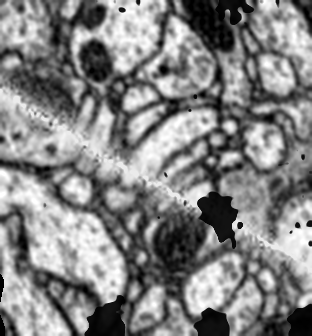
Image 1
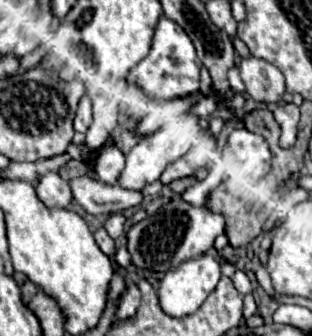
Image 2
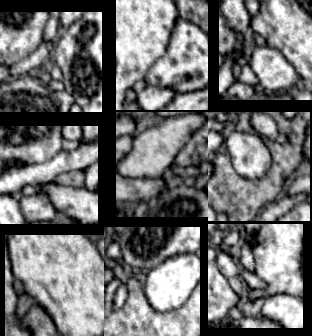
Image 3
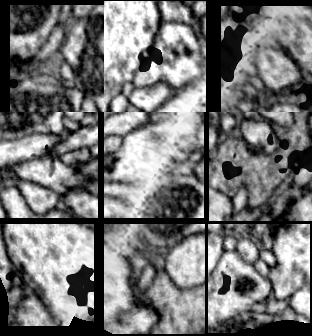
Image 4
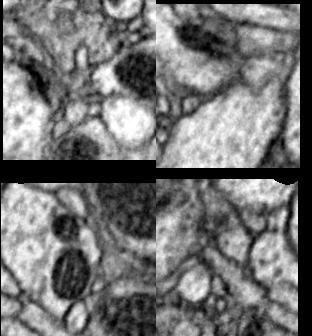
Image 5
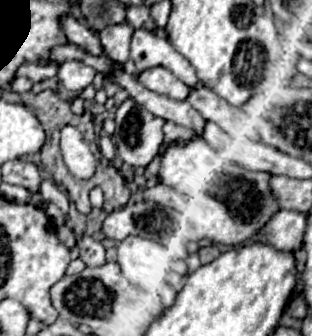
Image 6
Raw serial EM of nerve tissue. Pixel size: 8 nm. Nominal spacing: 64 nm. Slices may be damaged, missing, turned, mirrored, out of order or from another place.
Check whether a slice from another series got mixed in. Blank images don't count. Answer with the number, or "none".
none

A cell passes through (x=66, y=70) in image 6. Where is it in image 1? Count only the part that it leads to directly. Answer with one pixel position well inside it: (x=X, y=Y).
(x=278, y=76)

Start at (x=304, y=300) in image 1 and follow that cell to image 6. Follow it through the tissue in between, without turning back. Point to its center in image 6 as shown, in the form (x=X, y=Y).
(x=2, y=326)

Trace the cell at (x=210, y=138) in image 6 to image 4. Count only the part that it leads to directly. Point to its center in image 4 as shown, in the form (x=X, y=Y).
(x=110, y=143)

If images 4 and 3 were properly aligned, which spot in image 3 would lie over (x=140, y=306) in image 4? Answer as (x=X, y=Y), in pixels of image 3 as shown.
(x=116, y=322)

